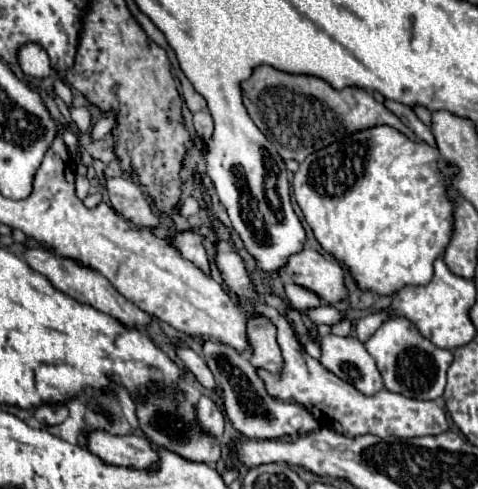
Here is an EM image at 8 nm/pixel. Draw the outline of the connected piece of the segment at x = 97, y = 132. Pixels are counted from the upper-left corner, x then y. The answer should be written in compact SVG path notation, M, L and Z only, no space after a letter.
M109 111L109 113L103 113L101 119L99 119L99 121L93 125L93 129L91 129L91 139L93 139L93 141L103 139L105 133L111 133L113 123L115 123L115 115L113 115L111 111Z

